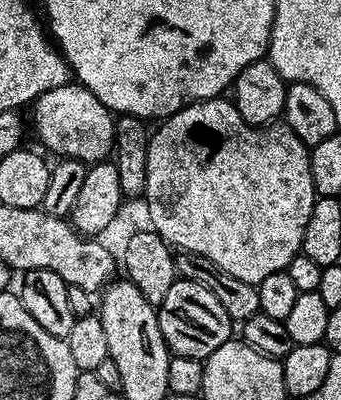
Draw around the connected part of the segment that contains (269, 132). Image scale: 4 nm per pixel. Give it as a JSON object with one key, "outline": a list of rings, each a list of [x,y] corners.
{"outline":[[[218,96],[204,102],[192,102],[179,112],[169,115],[160,123],[158,130],[152,131],[147,152],[147,184],[143,195],[143,203],[149,209],[148,225],[161,238],[168,242],[170,247],[181,252],[192,252],[210,258],[215,264],[225,267],[227,272],[235,276],[235,280],[258,283],[263,281],[267,274],[288,270],[291,260],[301,253],[303,244],[303,232],[307,229],[307,220],[311,220],[311,208],[317,202],[317,193],[311,180],[311,164],[309,163],[310,147],[295,136],[295,132],[284,124],[270,124],[264,128],[260,126],[248,126],[239,116],[237,107],[232,101]]]}

